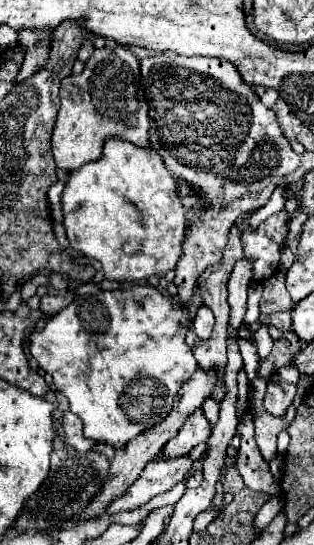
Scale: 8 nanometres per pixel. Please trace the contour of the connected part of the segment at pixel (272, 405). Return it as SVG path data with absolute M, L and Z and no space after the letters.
M272 379L264 395L264 407L268 413L282 417L288 405L294 401L294 395L296 395L296 385L286 383L282 379Z

